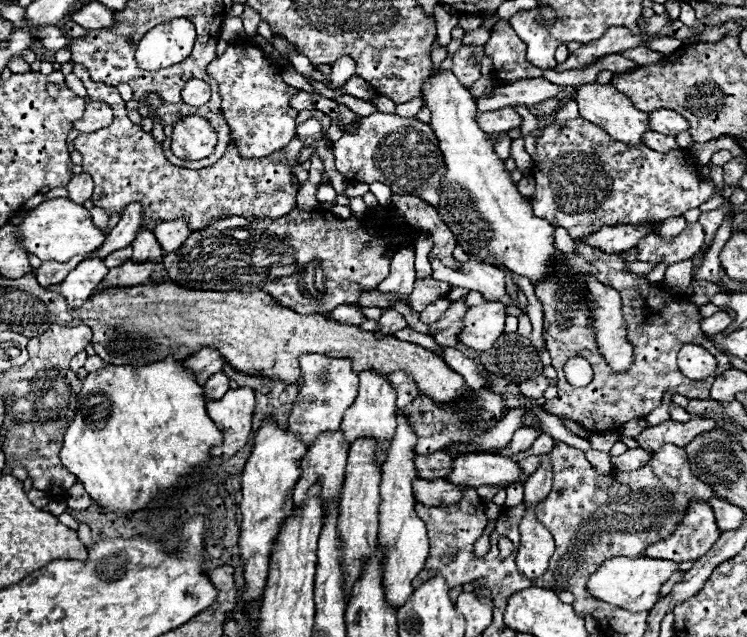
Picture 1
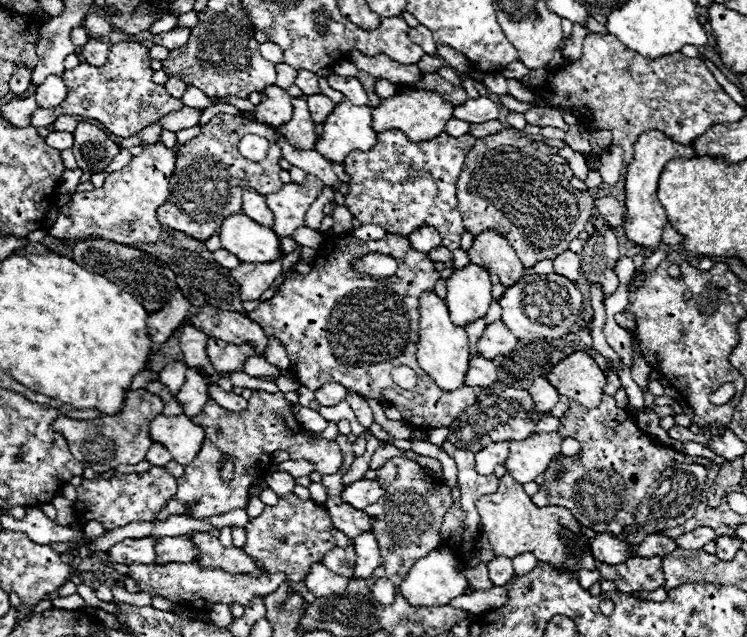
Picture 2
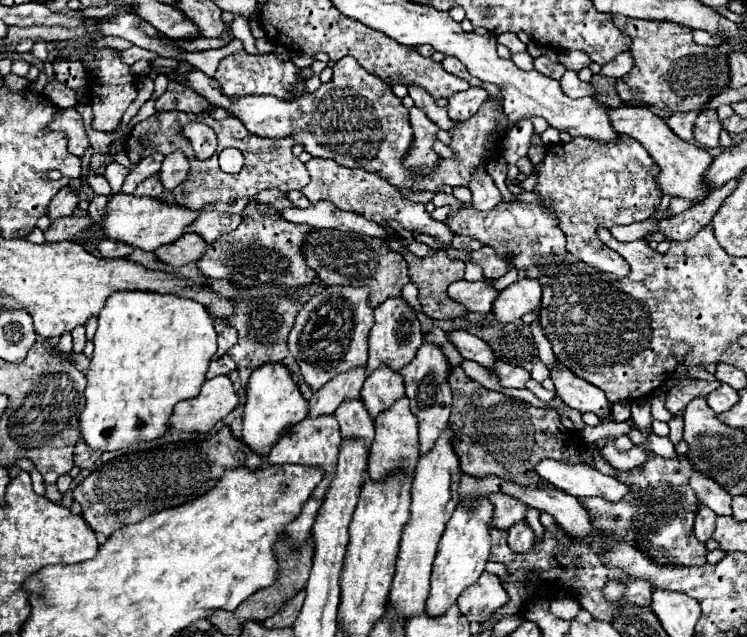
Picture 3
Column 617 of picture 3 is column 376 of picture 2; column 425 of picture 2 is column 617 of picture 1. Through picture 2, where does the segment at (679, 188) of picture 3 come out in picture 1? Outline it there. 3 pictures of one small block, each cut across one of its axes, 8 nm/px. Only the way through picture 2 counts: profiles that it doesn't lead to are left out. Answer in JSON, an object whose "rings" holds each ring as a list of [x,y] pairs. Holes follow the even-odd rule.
{"rings":[[[584,84],[576,90],[576,102],[580,108],[580,116],[604,128],[614,140],[624,142],[628,146],[644,146],[644,132],[648,132],[648,114],[634,108],[634,104],[618,92],[612,84]]]}

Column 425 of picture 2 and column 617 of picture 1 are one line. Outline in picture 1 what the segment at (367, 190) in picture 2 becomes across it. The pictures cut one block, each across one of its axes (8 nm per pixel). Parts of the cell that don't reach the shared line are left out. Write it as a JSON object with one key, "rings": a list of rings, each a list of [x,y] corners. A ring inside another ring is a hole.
{"rings":[[[584,118],[566,120],[562,124],[552,122],[538,136],[536,152],[532,156],[532,174],[536,180],[536,192],[532,196],[534,214],[548,220],[552,226],[562,226],[574,240],[598,232],[602,226],[620,224],[644,224],[660,222],[672,216],[680,216],[690,208],[698,208],[714,194],[712,182],[702,182],[696,174],[696,162],[684,152],[652,152],[650,148],[632,148],[612,140],[596,124],[588,124]]]}

